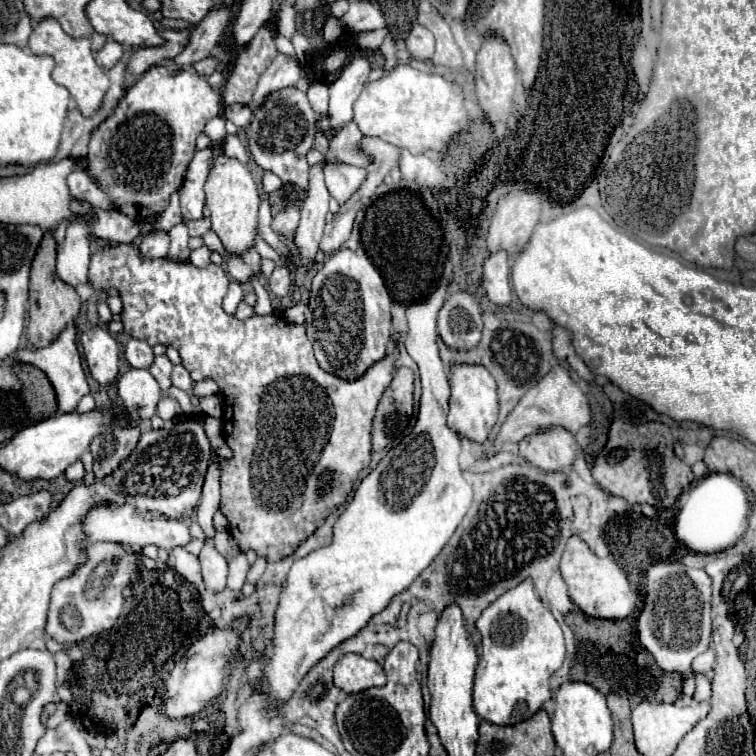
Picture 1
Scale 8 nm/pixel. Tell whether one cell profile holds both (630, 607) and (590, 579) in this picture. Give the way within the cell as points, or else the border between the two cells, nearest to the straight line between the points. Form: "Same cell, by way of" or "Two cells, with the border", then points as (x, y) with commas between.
Same cell, by way of (609, 591)

